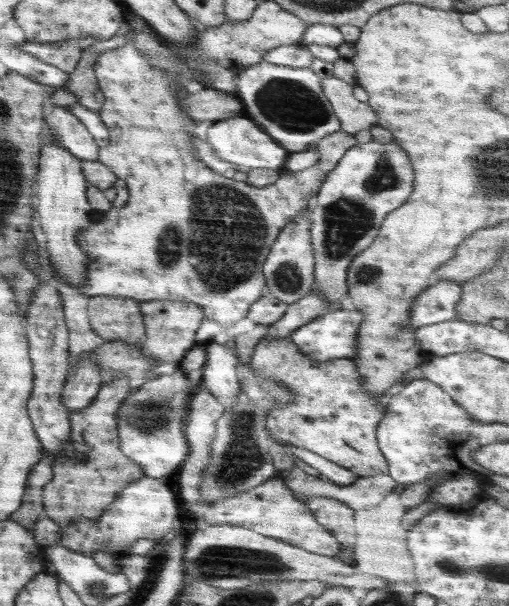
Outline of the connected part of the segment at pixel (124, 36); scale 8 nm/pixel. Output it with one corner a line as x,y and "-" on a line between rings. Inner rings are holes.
127,22
121,25
117,34
109,40
95,41
93,45
85,48
80,57
80,63
75,66
71,74
71,78
60,88
69,90
77,102
85,108
98,111
104,103
104,96
99,90
97,77
93,65
97,58
105,52
116,50
125,46
128,42
128,36
131,34
132,28

